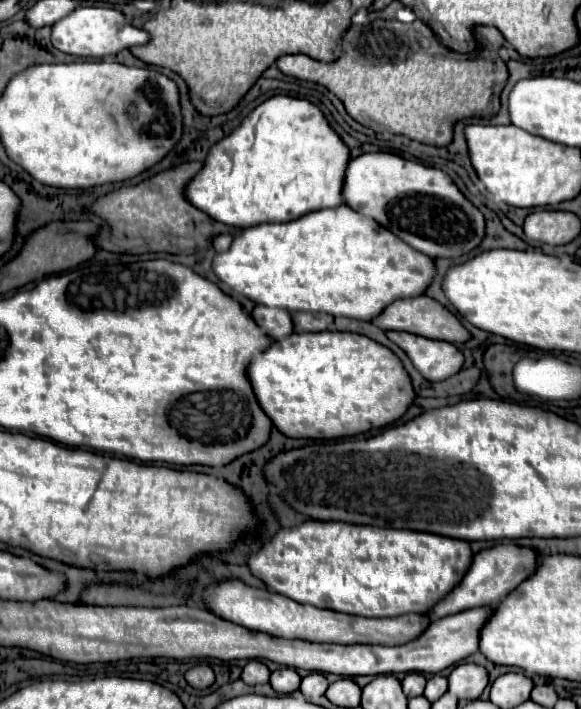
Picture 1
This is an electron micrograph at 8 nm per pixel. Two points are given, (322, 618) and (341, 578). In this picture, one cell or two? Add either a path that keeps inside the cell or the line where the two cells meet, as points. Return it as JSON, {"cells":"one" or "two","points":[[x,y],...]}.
{"cells":"two","points":[[269,590],[285,595],[301,604],[313,605],[320,609],[331,609],[332,611],[360,617],[386,618],[413,613]]}

